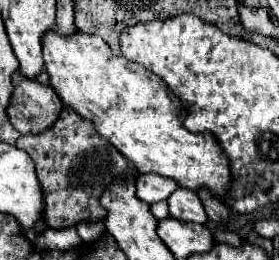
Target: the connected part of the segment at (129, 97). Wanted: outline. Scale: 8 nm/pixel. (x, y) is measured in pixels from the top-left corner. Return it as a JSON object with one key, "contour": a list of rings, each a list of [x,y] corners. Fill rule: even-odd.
{"contour":[[[48,31],[42,39],[42,47],[44,47],[44,67],[46,73],[50,75],[50,85],[58,93],[58,97],[64,103],[68,103],[78,115],[90,119],[96,131],[106,141],[110,141],[132,163],[132,167],[136,167],[138,173],[156,173],[162,177],[170,177],[180,187],[192,191],[212,189],[212,193],[216,193],[216,197],[220,197],[222,201],[228,197],[232,187],[232,175],[220,143],[212,133],[190,133],[188,129],[184,129],[182,121],[188,117],[188,109],[184,109],[180,97],[176,97],[164,85],[164,81],[160,81],[160,77],[128,61],[122,55],[112,55],[110,47],[104,43],[100,35],[76,33],[72,37],[62,37],[56,35],[54,31]]]}

